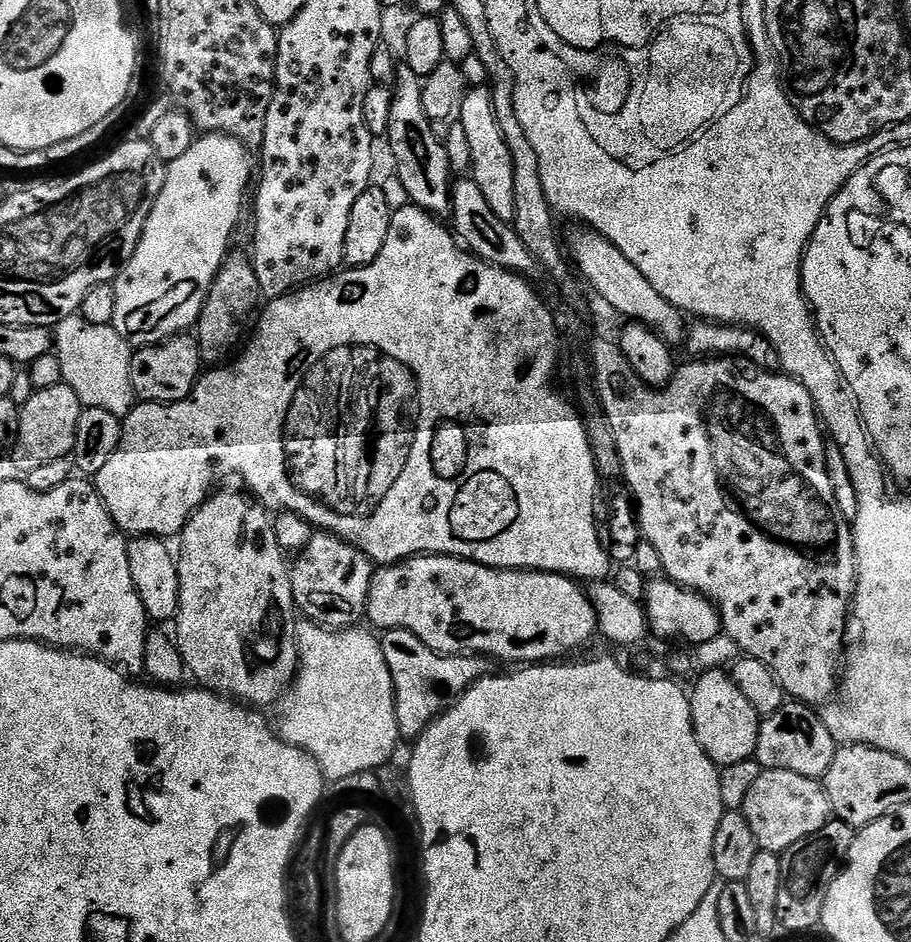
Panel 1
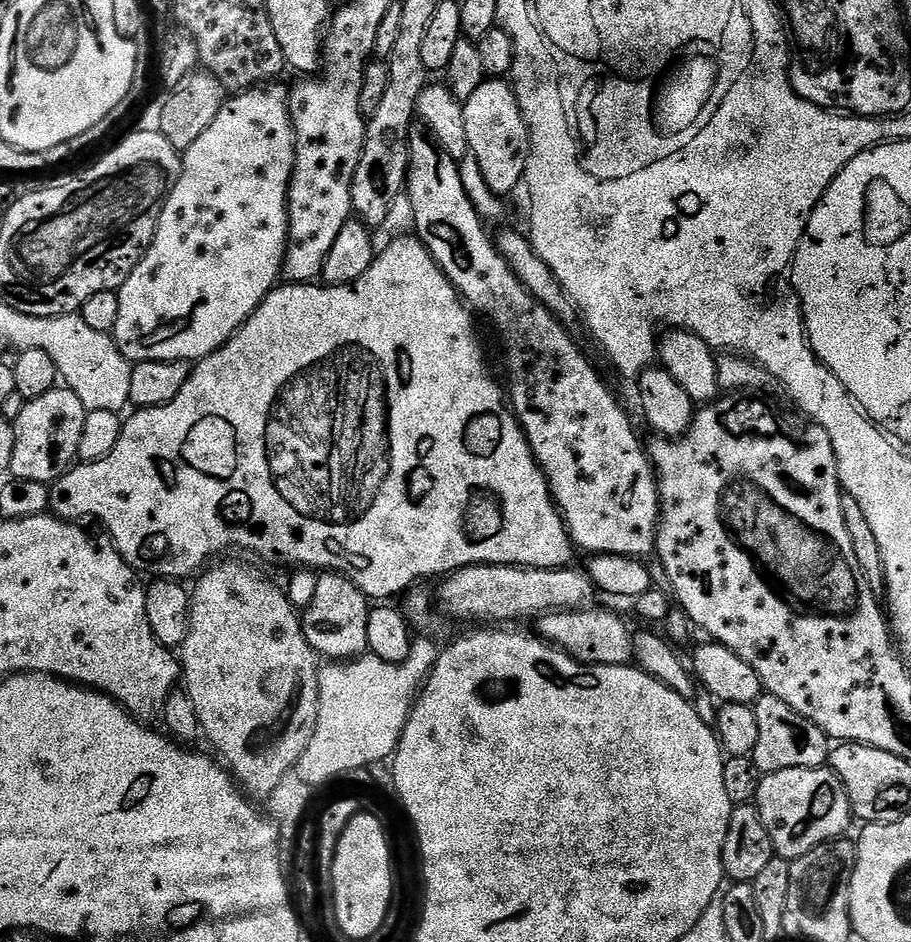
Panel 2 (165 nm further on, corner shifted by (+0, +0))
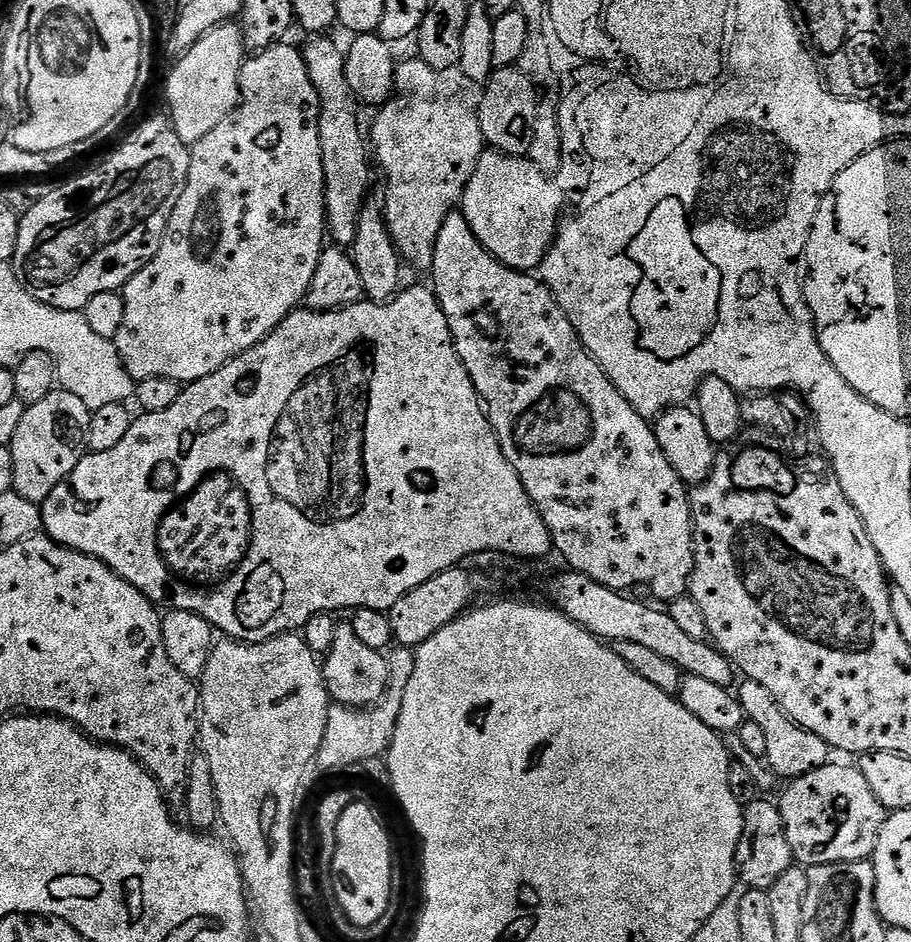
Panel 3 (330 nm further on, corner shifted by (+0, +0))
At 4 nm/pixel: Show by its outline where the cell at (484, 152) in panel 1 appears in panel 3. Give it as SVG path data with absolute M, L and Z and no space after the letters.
M513 66L496 68L482 89L480 120L485 145L506 156L527 157L536 140L537 85L518 67Z

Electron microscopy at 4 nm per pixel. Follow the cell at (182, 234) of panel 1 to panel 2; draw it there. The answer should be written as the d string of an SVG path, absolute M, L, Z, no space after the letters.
M257 86L247 89L239 94L233 95L231 98L225 99L222 110L218 110L218 118L214 118L214 122L210 122L210 126L198 138L198 142L194 142L194 146L183 149L182 163L180 165L180 177L178 182L172 185L172 191L168 194L168 200L164 204L164 209L160 211L160 221L156 227L156 233L152 239L152 244L144 252L144 257L138 262L138 266L130 274L130 278L126 278L126 282L118 289L120 301L118 302L118 322L116 323L116 331L114 339L116 345L120 348L120 353L128 357L129 361L139 362L142 360L187 360L189 362L199 362L205 360L210 354L214 354L220 349L228 339L239 330L244 323L251 318L261 302L272 293L272 289L277 287L278 281L281 279L282 269L284 267L284 255L288 252L290 243L288 238L288 188L292 185L292 171L294 170L294 162L296 161L296 132L292 129L292 110L290 107L290 96L287 91L284 92L280 88L272 88L267 92L267 87Z

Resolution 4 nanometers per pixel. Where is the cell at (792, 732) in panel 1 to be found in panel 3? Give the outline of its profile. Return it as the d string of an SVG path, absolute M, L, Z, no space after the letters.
M745 679L743 683L744 685L738 688L740 705L746 719L756 723L763 730L766 737L766 754L763 759L781 781L794 781L799 776L810 774L829 763L829 746L826 742L822 742L822 738L818 738L818 734L810 734L810 730L795 724L782 710L782 706L778 706L774 694L770 694L766 686L750 679Z

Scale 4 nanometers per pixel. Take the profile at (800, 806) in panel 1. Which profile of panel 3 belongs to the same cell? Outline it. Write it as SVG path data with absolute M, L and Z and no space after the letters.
M829 762L805 776L791 781L778 799L782 814L782 826L786 826L786 838L790 838L793 861L804 866L829 864L830 862L858 862L871 857L876 848L880 828L886 819L886 810L874 798L866 778L862 778L859 767L847 768L844 764Z

